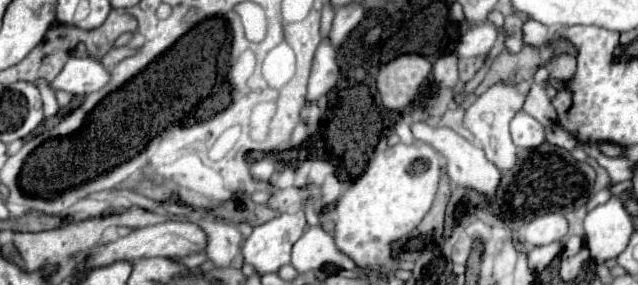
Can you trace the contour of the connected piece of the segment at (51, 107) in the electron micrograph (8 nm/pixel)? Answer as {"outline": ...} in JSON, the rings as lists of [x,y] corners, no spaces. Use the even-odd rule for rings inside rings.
{"outline":[[[38,78],[36,84],[38,84],[38,90],[40,90],[42,100],[44,100],[44,114],[46,114],[46,118],[50,118],[50,116],[54,116],[54,114],[58,112],[60,106],[58,106],[52,90],[46,86],[46,80],[44,80],[44,78]]]}

